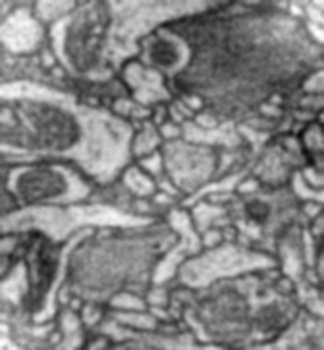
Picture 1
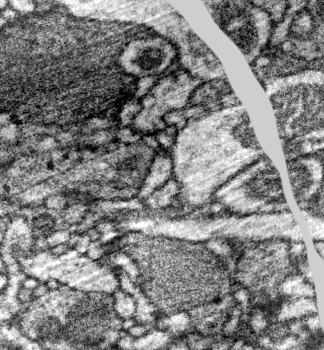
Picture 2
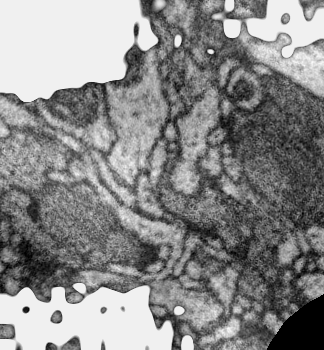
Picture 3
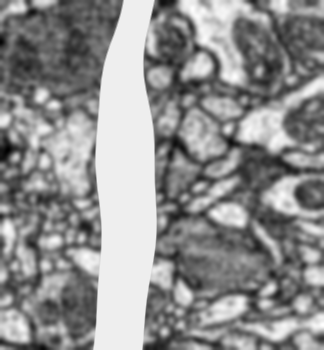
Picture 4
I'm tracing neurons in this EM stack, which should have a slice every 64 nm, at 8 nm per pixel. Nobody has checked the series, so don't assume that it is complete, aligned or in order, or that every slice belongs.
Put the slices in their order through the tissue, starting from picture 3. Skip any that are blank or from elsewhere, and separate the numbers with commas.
3, 2, 1, 4

